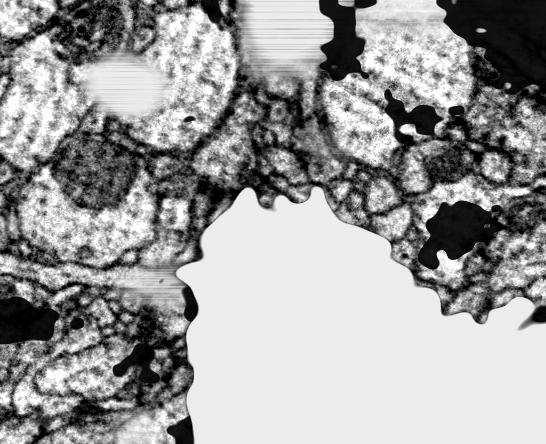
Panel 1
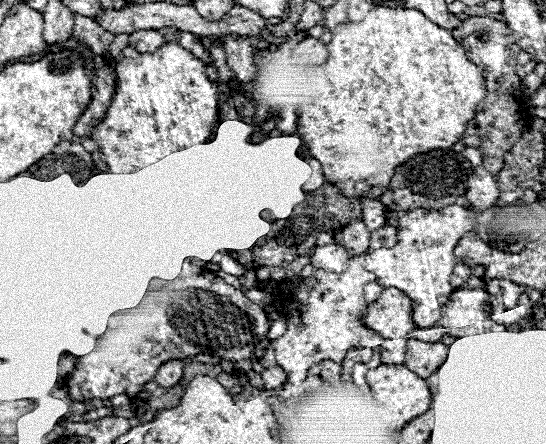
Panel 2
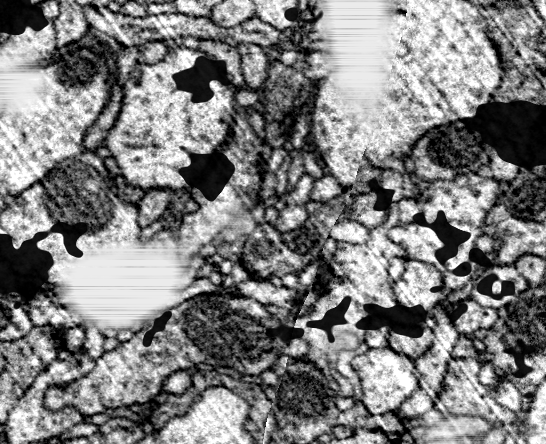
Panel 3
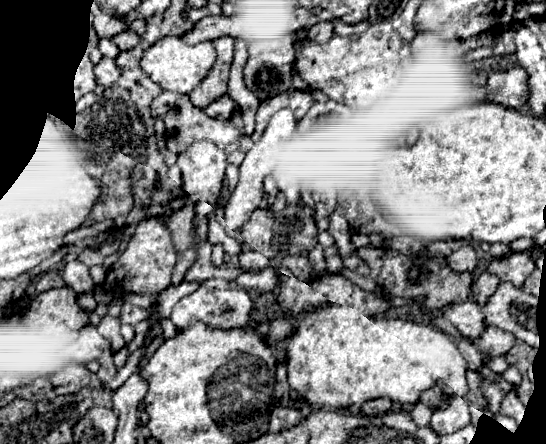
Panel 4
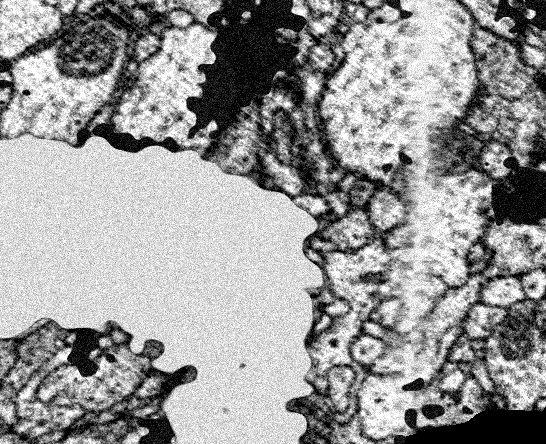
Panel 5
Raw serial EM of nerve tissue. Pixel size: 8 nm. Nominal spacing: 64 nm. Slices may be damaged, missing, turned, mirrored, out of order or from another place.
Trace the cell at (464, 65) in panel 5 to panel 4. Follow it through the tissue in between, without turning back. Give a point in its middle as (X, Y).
(484, 171)

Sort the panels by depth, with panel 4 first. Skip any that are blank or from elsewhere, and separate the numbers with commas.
4, 1, 5, 3, 2

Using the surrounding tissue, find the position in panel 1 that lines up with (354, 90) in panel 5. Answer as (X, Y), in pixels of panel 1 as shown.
(353, 79)

